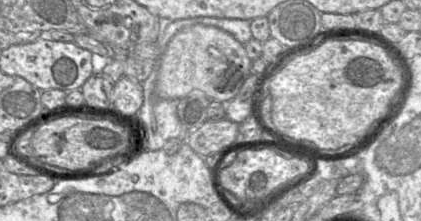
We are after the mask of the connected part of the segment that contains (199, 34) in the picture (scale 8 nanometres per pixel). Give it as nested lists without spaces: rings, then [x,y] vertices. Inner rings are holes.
[[[201,24],[183,28],[167,43],[156,60],[158,78],[155,94],[160,99],[179,100],[193,90],[204,92],[214,101],[234,99],[251,74],[251,60],[245,47],[228,32]]]

